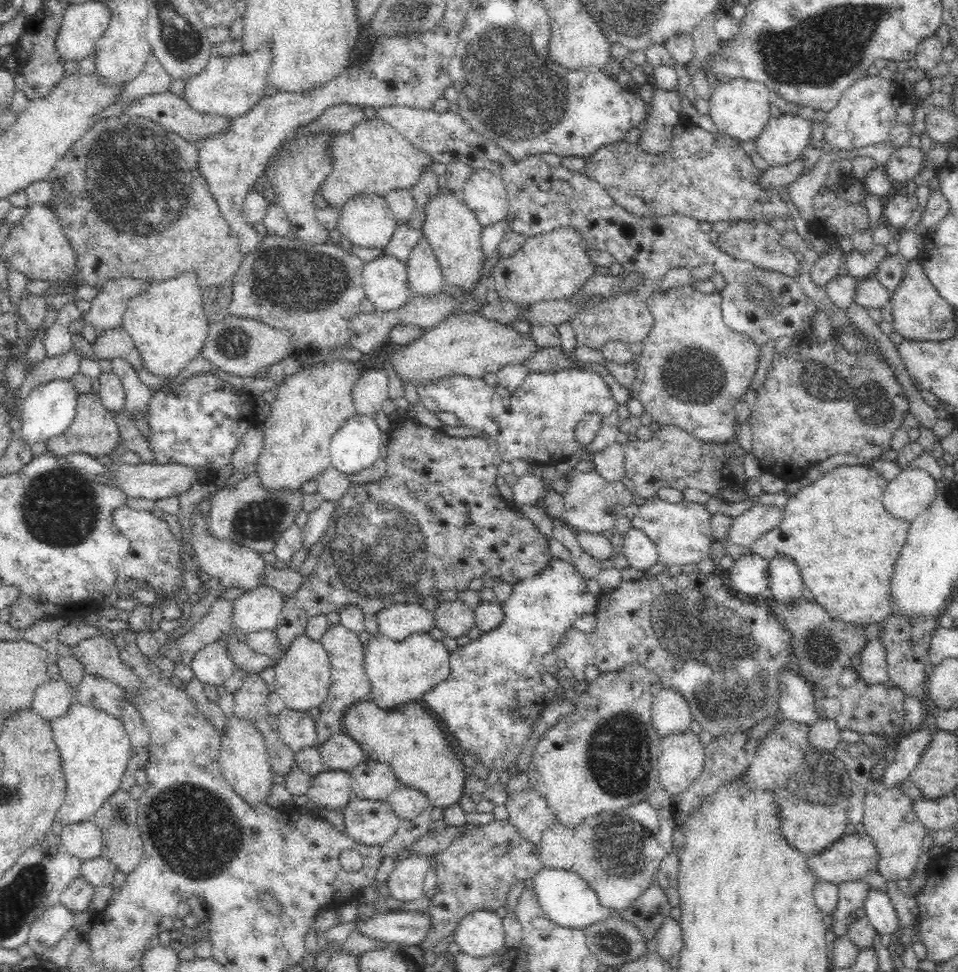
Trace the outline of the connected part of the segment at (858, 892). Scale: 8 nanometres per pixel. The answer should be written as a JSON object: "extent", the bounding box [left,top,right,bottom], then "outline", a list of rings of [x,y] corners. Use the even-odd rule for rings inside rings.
{"extent":[831,880,870,938],"outline":[[[864,880],[838,883],[838,906],[831,914],[833,918],[832,930],[836,938],[847,934],[849,926],[847,920],[852,912],[863,908],[866,894],[870,887]]]}

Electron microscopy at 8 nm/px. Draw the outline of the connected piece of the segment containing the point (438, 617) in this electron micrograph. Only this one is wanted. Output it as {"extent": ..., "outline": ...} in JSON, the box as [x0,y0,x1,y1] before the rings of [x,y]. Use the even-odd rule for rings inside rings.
{"extent":[433,599,475,638],"outline":[[[460,599],[439,600],[433,615],[435,627],[450,638],[458,638],[462,634],[467,634],[475,624],[474,611]]]}

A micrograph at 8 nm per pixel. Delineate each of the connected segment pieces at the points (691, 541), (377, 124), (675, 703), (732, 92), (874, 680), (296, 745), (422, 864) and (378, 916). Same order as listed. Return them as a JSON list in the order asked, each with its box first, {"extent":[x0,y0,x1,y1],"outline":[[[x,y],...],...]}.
[{"extent":[630,496,715,567],"outline":[[[654,496],[645,499],[644,504],[638,506],[630,516],[631,526],[644,532],[656,545],[660,564],[665,564],[666,567],[674,564],[697,564],[707,557],[710,546],[715,542],[710,526],[712,514],[704,505],[686,500],[683,503],[662,502],[658,496]]]},{"extent":[318,119,433,208],"outline":[[[365,119],[354,124],[351,129],[343,130],[333,138],[329,146],[329,157],[333,162],[332,172],[320,185],[318,193],[334,208],[342,208],[344,204],[359,195],[377,195],[385,197],[387,192],[408,189],[419,181],[422,171],[433,163],[433,159],[423,150],[418,150],[407,138],[383,120]]]},{"extent":[651,688,692,738],"outline":[[[661,688],[651,706],[652,720],[661,738],[686,732],[692,724],[691,710],[684,696],[673,688]]]},{"extent":[709,78,773,140],"outline":[[[734,78],[720,81],[714,86],[709,95],[709,115],[711,116],[718,131],[729,137],[743,140],[754,140],[761,134],[763,128],[771,119],[770,104],[773,101],[772,92],[762,83]]]},{"extent":[860,640,889,686],"outline":[[[881,640],[868,641],[860,653],[860,679],[868,685],[880,686],[889,680],[886,651]]]},{"extent":[276,708,316,752],"outline":[[[285,708],[276,718],[280,737],[294,752],[316,746],[315,720],[308,711]]]},{"extent":[384,854,430,902],"outline":[[[405,854],[391,867],[394,872],[384,881],[395,900],[412,902],[424,895],[424,880],[430,871],[426,855]]]},{"extent":[355,909,432,946],"outline":[[[384,909],[372,914],[368,920],[360,920],[355,929],[383,945],[419,946],[428,936],[428,931],[432,930],[432,917],[428,911],[420,913]]]}]

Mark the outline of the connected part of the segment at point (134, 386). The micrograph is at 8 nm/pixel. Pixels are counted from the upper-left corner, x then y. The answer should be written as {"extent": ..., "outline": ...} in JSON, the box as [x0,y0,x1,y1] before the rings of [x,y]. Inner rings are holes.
{"extent":[106,358,153,417],"outline":[[[112,358],[106,366],[109,370],[118,373],[122,381],[124,393],[126,393],[126,404],[123,410],[131,417],[137,413],[146,417],[149,414],[148,406],[153,391],[140,381],[135,368],[123,358]]]}

